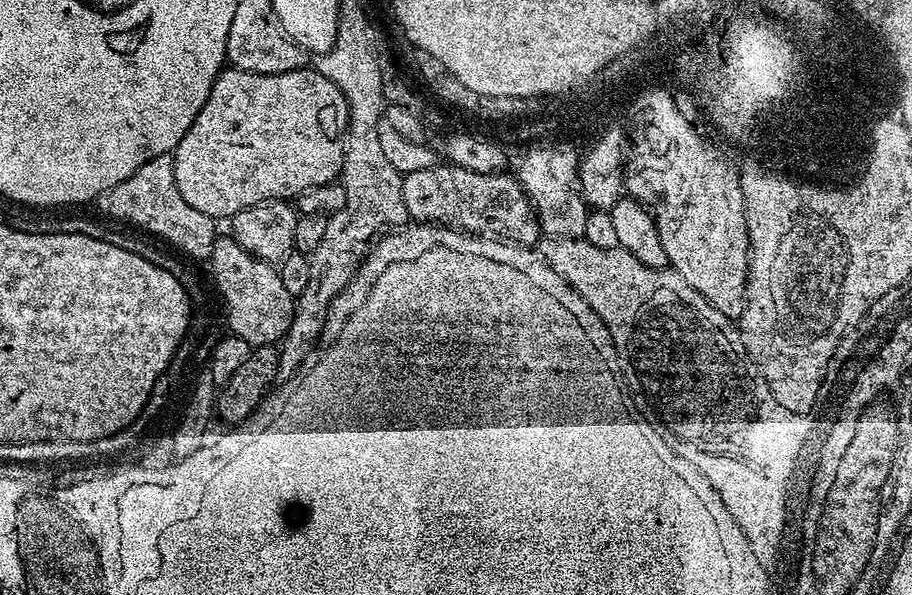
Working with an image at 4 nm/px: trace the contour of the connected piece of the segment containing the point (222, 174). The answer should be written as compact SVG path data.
M228 66L221 71L220 77L214 82L214 86L210 90L210 98L206 98L206 106L202 106L202 110L198 110L198 118L194 118L194 126L190 126L190 130L186 130L182 142L178 142L172 156L174 182L178 182L178 191L182 194L182 198L186 198L186 202L190 202L190 206L194 206L194 210L202 210L202 214L213 218L221 218L220 216L230 218L258 202L288 200L297 196L302 190L310 190L323 184L333 183L341 175L344 167L344 133L347 130L348 103L342 90L338 90L338 86L334 86L334 82L330 82L330 78L326 78L321 72L316 71L315 67L295 68L286 74L254 74Z

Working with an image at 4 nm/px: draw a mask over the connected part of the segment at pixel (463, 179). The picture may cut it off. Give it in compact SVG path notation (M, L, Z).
M437 162L433 168L403 173L402 198L413 221L435 222L518 245L535 245L535 240L542 236L540 221L536 219L523 184L515 175L507 174L500 170L484 175L449 162Z

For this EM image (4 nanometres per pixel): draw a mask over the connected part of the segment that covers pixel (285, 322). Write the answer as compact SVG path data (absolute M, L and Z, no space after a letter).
M228 234L217 237L208 266L222 298L225 325L231 335L242 338L252 347L279 343L288 332L295 312L295 297L285 289L279 269L269 261L252 256Z

